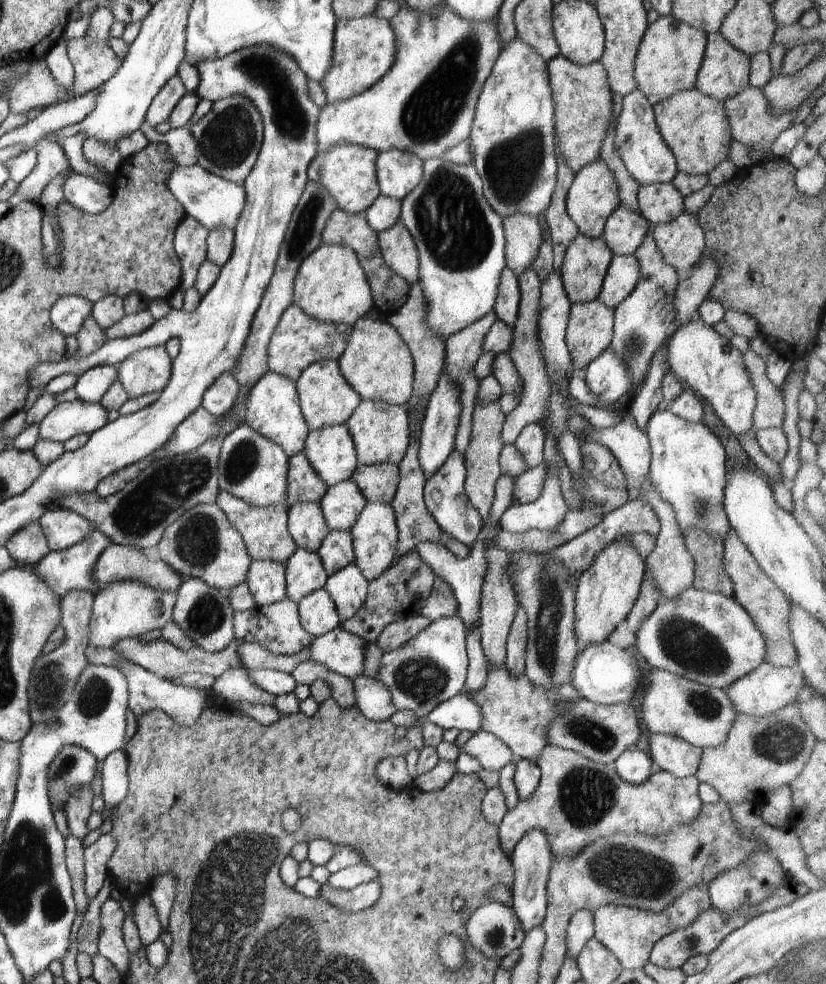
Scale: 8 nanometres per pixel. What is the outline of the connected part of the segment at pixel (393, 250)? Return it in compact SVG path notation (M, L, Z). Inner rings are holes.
M400 222L377 233L384 262L410 286L419 282L419 254L408 229Z

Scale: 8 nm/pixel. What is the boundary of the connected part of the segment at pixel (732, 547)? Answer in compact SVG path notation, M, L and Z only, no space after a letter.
M732 528L723 540L723 563L724 570L733 584L733 599L748 612L765 640L767 648L765 662L777 667L797 668L797 654L789 631L788 598L760 568Z

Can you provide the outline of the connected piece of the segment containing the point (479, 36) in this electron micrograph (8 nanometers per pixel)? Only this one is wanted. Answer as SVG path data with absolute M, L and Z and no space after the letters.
M402 3L398 12L389 20L389 25L392 27L392 32L395 38L395 59L392 63L391 70L387 72L377 83L374 83L366 92L353 96L345 101L334 102L324 106L319 112L317 120L317 150L320 152L327 151L329 148L338 145L358 145L366 148L373 148L378 152L387 151L390 149L398 149L411 152L418 158L437 159L450 150L453 146L466 141L471 135L471 126L475 117L475 110L479 96L483 91L485 81L488 80L492 72L494 63L500 54L503 47L503 36L499 29L500 19L499 12L491 16L491 19L481 21L473 21L465 19L457 15L446 3L438 5L431 13L414 10L406 3Z

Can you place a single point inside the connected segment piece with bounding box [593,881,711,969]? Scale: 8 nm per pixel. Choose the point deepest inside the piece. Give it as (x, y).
(628, 932)

